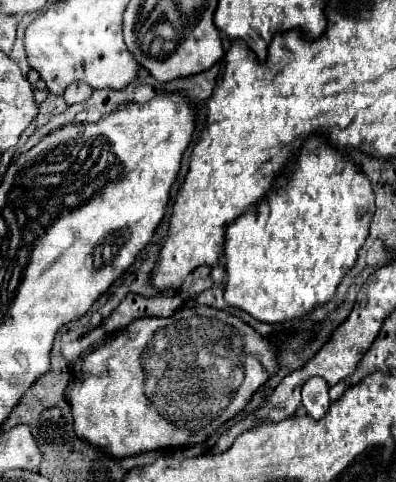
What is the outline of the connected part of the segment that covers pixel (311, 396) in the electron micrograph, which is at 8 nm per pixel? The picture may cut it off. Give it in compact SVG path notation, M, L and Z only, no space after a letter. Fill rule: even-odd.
M312 377L302 387L302 405L306 413L314 419L322 419L328 413L330 397L328 397L328 383L322 377Z

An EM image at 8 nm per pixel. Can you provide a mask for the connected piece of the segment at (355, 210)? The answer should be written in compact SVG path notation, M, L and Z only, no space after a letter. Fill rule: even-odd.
M316 135L310 137L306 141L306 147L302 149L312 149L312 151L300 151L296 161L288 167L288 173L282 177L282 181L276 183L276 191L270 191L268 199L264 203L260 203L258 207L246 211L240 219L236 219L228 229L226 229L226 239L224 239L224 265L226 265L226 287L224 287L224 301L232 307L238 307L246 313L250 313L256 321L262 323L284 323L290 319L302 319L308 317L316 307L326 305L328 301L332 301L332 297L336 295L336 289L340 285L340 281L344 279L344 275L356 265L358 259L358 251L362 249L364 241L368 239L368 231L370 231L370 223L374 217L374 193L372 193L372 185L370 181L356 169L354 163L350 163L348 155L338 149L328 147L322 139L318 139Z

